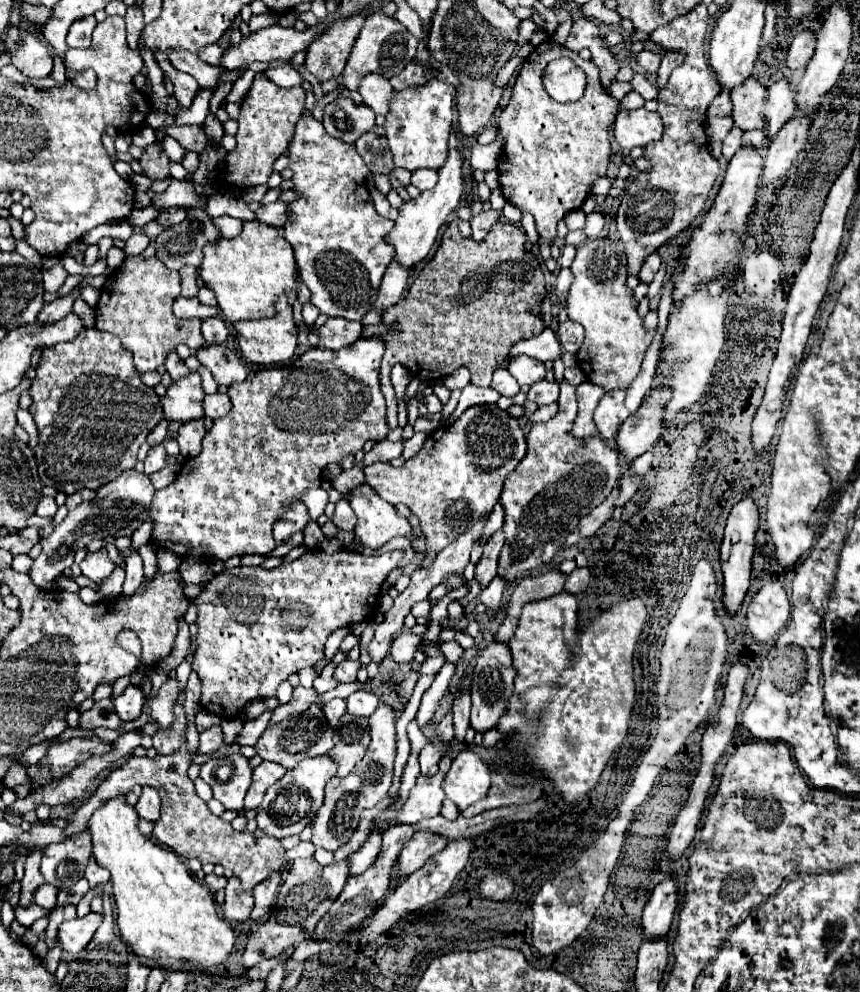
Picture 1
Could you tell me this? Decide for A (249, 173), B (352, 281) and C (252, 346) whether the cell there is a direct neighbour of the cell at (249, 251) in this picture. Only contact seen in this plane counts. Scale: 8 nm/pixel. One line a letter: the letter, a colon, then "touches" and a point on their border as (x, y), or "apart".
A: apart
B: touches (293, 251)
C: touches (267, 317)

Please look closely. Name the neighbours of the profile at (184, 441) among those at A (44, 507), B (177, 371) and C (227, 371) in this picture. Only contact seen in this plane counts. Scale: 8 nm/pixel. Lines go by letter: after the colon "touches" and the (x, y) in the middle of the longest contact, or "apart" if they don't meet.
A: apart
B: apart
C: apart

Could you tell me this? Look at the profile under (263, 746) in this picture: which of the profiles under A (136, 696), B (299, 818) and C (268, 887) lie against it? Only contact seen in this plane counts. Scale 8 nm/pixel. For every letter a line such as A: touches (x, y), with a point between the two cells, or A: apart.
A: apart
B: touches (303, 759)
C: apart

